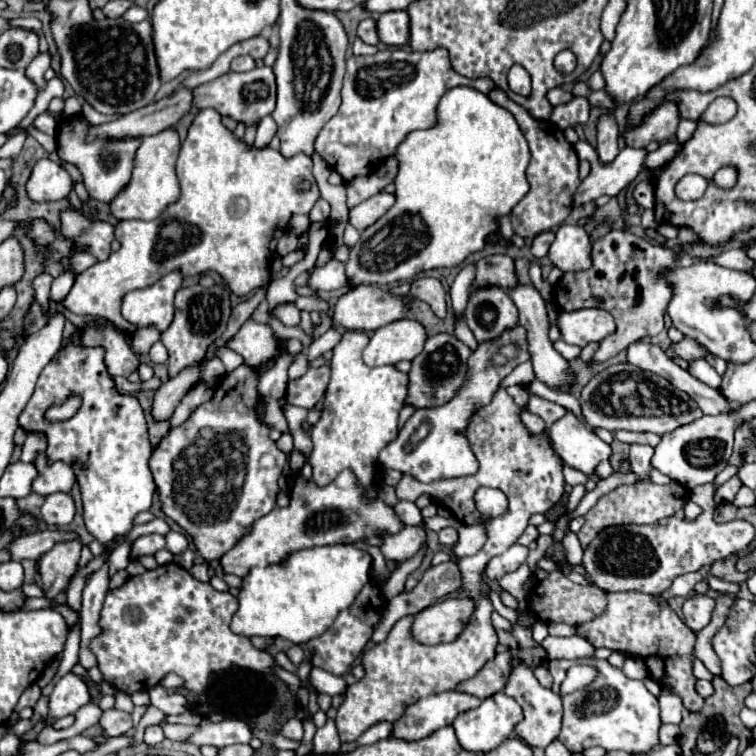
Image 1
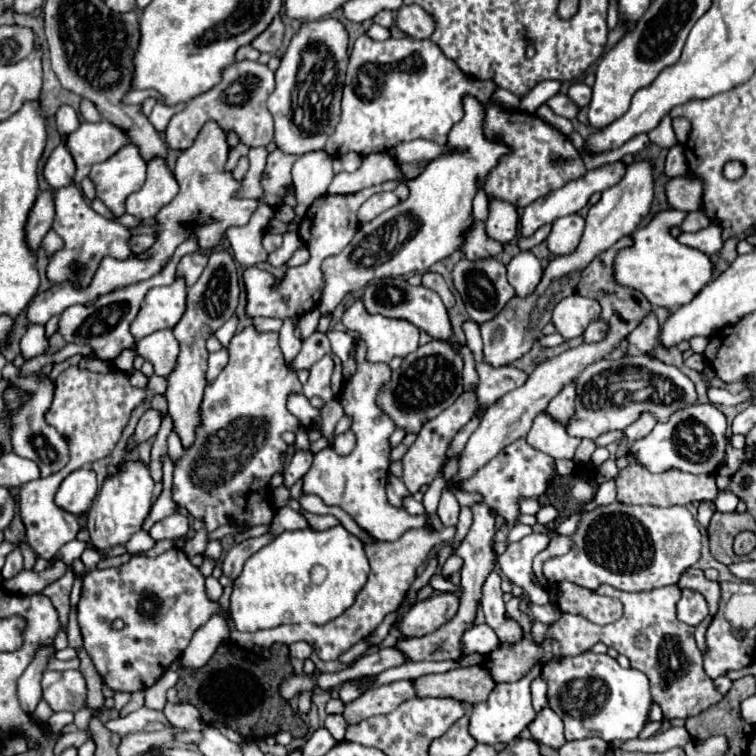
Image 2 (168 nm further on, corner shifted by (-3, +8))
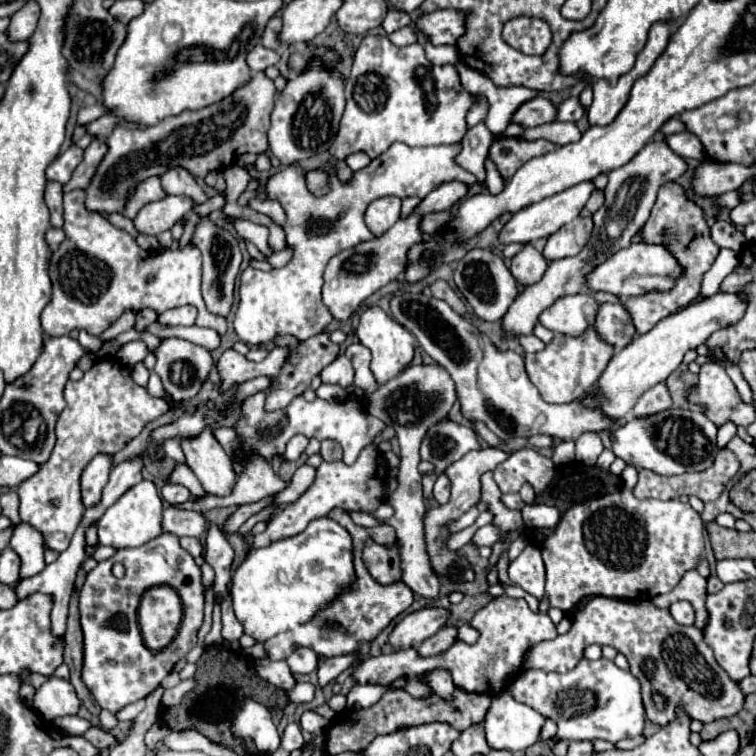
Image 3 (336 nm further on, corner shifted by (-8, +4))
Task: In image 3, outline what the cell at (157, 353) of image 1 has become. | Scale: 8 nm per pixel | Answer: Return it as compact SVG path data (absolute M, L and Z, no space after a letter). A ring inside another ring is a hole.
M162 338L160 346L156 350L152 350L156 356L156 366L154 372L162 378L164 390L174 396L176 400L190 400L192 396L198 394L200 386L204 384L210 368L212 368L212 356L206 348L196 346L188 340L182 338Z

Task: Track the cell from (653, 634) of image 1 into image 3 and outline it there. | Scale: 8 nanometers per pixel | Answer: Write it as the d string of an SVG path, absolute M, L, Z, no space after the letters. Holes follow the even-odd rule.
M592 596L582 610L578 608L572 616L572 628L556 636L554 640L544 640L528 648L522 660L522 668L536 668L546 672L566 672L576 668L576 664L582 660L584 648L590 644L608 644L614 646L618 652L622 652L630 662L630 672L640 680L642 684L642 698L646 708L646 718L650 722L656 722L660 726L670 724L678 710L682 710L688 718L700 720L700 722L712 722L718 718L734 716L744 702L744 694L736 688L736 682L728 678L728 674L718 666L714 660L712 650L702 638L702 632L696 626L680 626L668 612L668 608L656 608L652 600L618 600L618 598L606 598L606 596Z

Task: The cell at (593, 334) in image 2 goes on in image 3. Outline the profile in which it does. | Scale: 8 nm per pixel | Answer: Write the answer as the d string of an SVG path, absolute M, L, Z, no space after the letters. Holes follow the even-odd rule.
M602 304L594 324L600 340L608 340L616 350L624 348L636 336L632 318L622 304Z

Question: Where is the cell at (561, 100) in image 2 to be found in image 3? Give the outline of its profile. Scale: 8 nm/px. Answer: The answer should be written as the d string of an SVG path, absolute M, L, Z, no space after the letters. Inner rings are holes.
M536 96L532 100L528 100L526 104L522 104L512 122L518 122L522 124L524 128L528 126L538 126L538 124L546 124L546 122L552 122L556 118L556 112L558 112L558 106L554 102L550 102L548 98L542 98L542 96Z

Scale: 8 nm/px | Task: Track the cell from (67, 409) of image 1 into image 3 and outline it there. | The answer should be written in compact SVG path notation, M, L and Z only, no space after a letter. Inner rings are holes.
M98 360L82 380L78 382L68 382L64 388L64 398L66 398L66 408L60 412L58 422L56 422L56 446L52 452L52 458L40 466L40 472L28 478L18 486L20 494L20 518L22 522L30 524L36 528L42 538L44 546L56 554L64 552L72 540L72 532L76 532L76 524L80 524L80 516L84 516L84 508L80 502L80 474L88 466L88 462L96 454L116 454L120 452L134 436L140 434L140 430L154 418L162 416L170 406L162 398L150 396L142 386L136 386L134 380L130 378L128 368L120 360Z

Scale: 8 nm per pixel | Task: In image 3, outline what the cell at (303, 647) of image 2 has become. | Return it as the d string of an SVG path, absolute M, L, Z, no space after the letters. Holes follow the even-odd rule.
M296 648L296 652L292 652L286 658L286 662L294 674L308 674L308 672L316 670L318 656L316 656L316 652L312 652L312 648Z

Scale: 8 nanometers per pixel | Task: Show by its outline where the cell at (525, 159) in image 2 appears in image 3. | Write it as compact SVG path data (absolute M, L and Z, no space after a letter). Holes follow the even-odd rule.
M498 138L490 146L488 158L496 164L502 178L512 178L514 172L531 158L548 154L556 144L548 140L524 140L524 138Z

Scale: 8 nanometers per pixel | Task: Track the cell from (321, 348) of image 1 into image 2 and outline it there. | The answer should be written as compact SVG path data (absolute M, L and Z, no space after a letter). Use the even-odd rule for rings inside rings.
M313 332L307 340L303 340L303 348L301 352L291 360L287 362L285 366L291 370L291 372L299 372L299 370L309 370L317 360L321 360L325 354L331 352L331 346L329 346L329 340L325 334L321 332Z

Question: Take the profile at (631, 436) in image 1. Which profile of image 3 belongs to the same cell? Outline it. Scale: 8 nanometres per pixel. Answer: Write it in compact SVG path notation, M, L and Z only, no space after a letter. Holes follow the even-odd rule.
M586 432L576 440L576 460L586 466L594 466L602 450L604 450L602 440L594 432Z

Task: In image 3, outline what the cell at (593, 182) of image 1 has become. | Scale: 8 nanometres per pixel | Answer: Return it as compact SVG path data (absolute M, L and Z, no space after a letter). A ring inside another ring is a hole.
M582 182L582 184L576 184L572 188L566 188L558 194L552 194L536 204L530 204L526 208L522 208L520 212L516 212L512 216L512 220L502 228L500 232L500 242L504 244L510 244L510 242L534 242L534 240L540 240L540 238L548 238L552 236L558 228L562 228L564 224L570 224L572 220L576 220L576 216L580 216L582 208L586 206L588 202L588 196L596 190L594 182Z

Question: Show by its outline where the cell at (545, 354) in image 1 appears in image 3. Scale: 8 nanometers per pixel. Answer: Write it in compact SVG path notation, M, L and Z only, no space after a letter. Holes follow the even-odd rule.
M524 246L522 252L518 252L514 258L512 258L512 264L510 264L510 272L512 276L522 284L522 286L532 286L536 282L542 280L544 272L548 268L548 262L546 258L532 246Z

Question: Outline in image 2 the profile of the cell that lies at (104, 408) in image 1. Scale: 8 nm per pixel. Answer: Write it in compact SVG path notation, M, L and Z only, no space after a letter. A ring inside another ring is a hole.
M123 462L123 468L117 476L107 476L105 484L99 490L99 496L89 510L87 518L87 530L91 536L91 542L103 550L109 546L125 544L135 532L141 530L149 510L151 510L151 498L153 498L153 478L149 474L149 468L141 462Z

